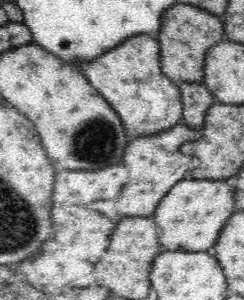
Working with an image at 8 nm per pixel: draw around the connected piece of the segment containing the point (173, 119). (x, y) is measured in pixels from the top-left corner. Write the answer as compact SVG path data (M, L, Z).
M143 34L128 38L119 46L111 48L106 54L95 58L95 60L82 62L78 70L87 77L87 80L120 116L128 139L162 133L162 130L180 124L183 116L181 92L177 82L172 81L161 69L161 47L159 47L155 37Z

